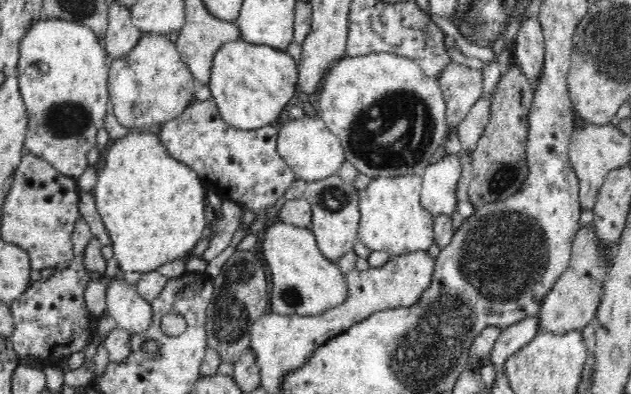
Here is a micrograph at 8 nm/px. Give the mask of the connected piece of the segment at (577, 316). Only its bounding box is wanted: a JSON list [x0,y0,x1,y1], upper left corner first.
[537,223,613,334]

